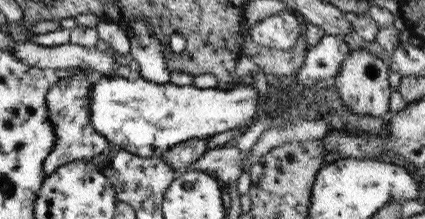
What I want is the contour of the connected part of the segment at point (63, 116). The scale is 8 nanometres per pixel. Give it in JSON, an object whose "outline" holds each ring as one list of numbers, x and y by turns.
{"outline":[[75,74,72,77,60,79,58,83,48,89,46,107,50,114,50,122,54,124,54,147,46,156,43,170,50,175,65,163,79,161,79,159,92,159,100,155,110,144,109,141,96,134,90,124,90,93,94,84,86,81,85,75]]}

